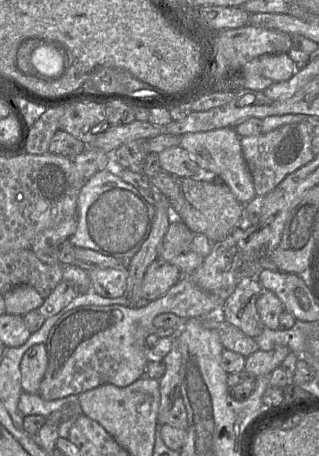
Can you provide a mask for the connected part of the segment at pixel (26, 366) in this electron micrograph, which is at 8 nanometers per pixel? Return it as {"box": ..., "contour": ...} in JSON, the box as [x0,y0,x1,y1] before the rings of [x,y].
{"box":[20,344,47,394],"contour":[[[45,344],[33,345],[25,352],[20,364],[21,387],[24,392],[38,394],[47,365]]]}

